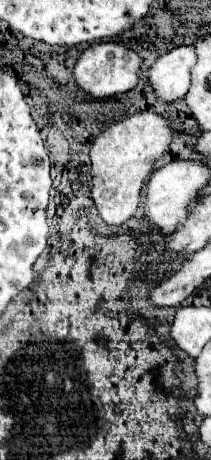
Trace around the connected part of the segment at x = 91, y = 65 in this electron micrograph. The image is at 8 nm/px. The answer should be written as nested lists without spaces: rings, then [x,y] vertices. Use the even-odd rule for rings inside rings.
[[[97,43],[97,45],[93,45],[81,53],[73,73],[75,73],[79,87],[85,93],[89,93],[95,99],[105,99],[105,97],[121,95],[121,93],[135,89],[135,85],[141,79],[139,77],[141,63],[143,63],[143,59],[133,49],[129,49],[121,43]]]

